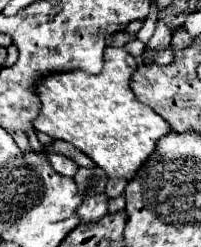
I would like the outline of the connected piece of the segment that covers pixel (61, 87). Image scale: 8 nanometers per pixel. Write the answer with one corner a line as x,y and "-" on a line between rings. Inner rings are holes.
108,46
104,50
104,68
100,74
66,72
42,78
38,84
42,110
34,120
34,128
82,150
108,174
108,178
132,180
156,150
156,142
172,132
170,124
160,114
134,96
130,76
136,70
136,64
138,62
124,48

